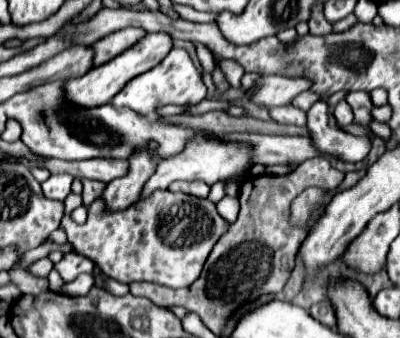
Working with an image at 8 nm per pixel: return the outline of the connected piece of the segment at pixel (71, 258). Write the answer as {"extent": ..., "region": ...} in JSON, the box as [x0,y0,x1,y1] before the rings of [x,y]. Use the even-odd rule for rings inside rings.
{"extent":[54,251,94,283],"region":[[[68,251],[68,253],[64,253],[62,261],[54,265],[54,269],[60,273],[60,277],[66,283],[70,283],[82,273],[90,273],[92,275],[94,273],[94,263],[90,259],[86,259],[86,257],[82,257],[82,255],[74,253],[74,251]]]}

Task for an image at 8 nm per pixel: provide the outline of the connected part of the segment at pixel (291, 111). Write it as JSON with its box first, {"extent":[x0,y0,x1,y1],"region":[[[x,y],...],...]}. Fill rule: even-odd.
{"extent":[270,105,306,127],"region":[[[292,105],[270,109],[270,117],[278,123],[284,123],[284,125],[298,125],[298,127],[306,125],[306,113],[298,107],[292,107]]]}

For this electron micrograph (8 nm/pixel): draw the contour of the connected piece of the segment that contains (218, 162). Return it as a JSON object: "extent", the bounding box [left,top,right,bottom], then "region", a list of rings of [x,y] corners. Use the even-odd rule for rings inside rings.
{"extent":[140,139,250,199],"region":[[[196,139],[192,143],[188,143],[188,147],[178,153],[176,157],[164,159],[158,163],[154,175],[146,181],[140,199],[146,199],[148,195],[152,195],[152,191],[158,189],[168,189],[170,183],[174,181],[204,181],[208,185],[214,185],[216,181],[234,177],[236,173],[240,173],[250,161],[250,149],[246,145],[236,145],[236,143],[222,143],[222,141],[208,141],[208,139]]]}

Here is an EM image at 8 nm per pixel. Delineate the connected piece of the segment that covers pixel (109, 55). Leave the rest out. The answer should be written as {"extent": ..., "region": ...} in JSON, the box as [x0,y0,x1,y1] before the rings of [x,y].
{"extent":[90,27,146,67],"region":[[[128,27],[128,29],[116,31],[112,35],[106,35],[104,39],[98,39],[96,43],[90,45],[90,49],[92,49],[92,65],[96,67],[96,65],[108,63],[116,55],[120,55],[122,51],[132,47],[140,37],[144,37],[144,33],[146,31],[142,31],[142,29]]]}

